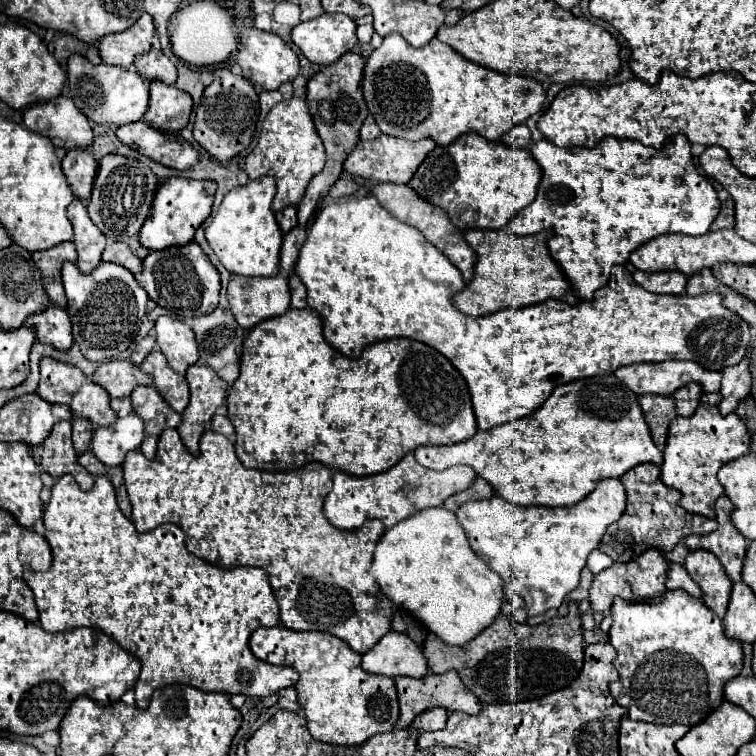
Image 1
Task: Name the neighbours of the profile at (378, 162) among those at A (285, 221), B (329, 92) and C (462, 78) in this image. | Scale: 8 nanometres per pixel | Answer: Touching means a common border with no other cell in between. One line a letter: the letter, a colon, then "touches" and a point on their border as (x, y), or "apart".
A: apart
B: touches (348, 154)
C: touches (411, 140)

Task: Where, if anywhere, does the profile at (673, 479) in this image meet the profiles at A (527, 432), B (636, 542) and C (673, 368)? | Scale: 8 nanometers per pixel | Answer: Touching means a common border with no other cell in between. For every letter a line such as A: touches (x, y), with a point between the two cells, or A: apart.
A: touches (662, 458)
B: touches (681, 497)
C: touches (688, 384)

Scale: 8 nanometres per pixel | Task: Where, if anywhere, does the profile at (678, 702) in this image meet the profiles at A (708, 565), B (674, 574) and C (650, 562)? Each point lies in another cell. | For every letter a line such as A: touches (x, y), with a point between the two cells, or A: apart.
A: touches (709, 609)
B: touches (685, 590)
C: touches (634, 601)

